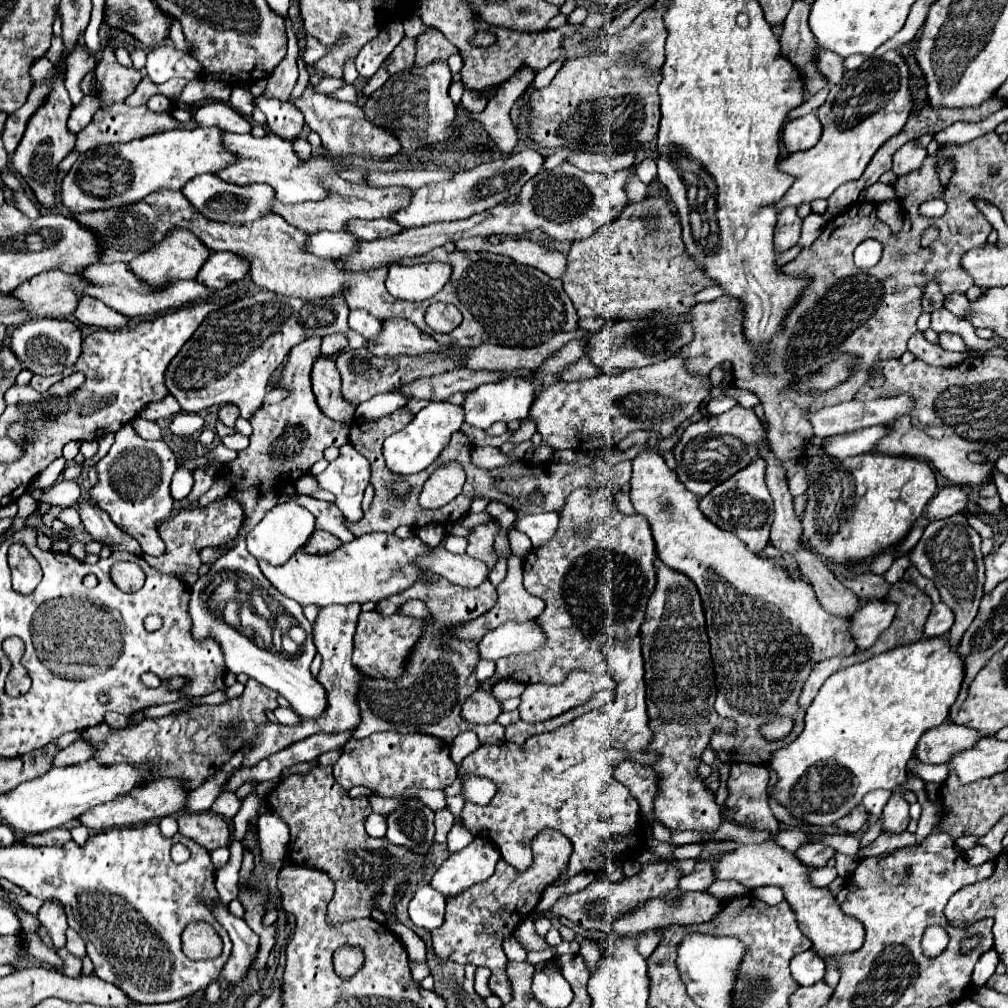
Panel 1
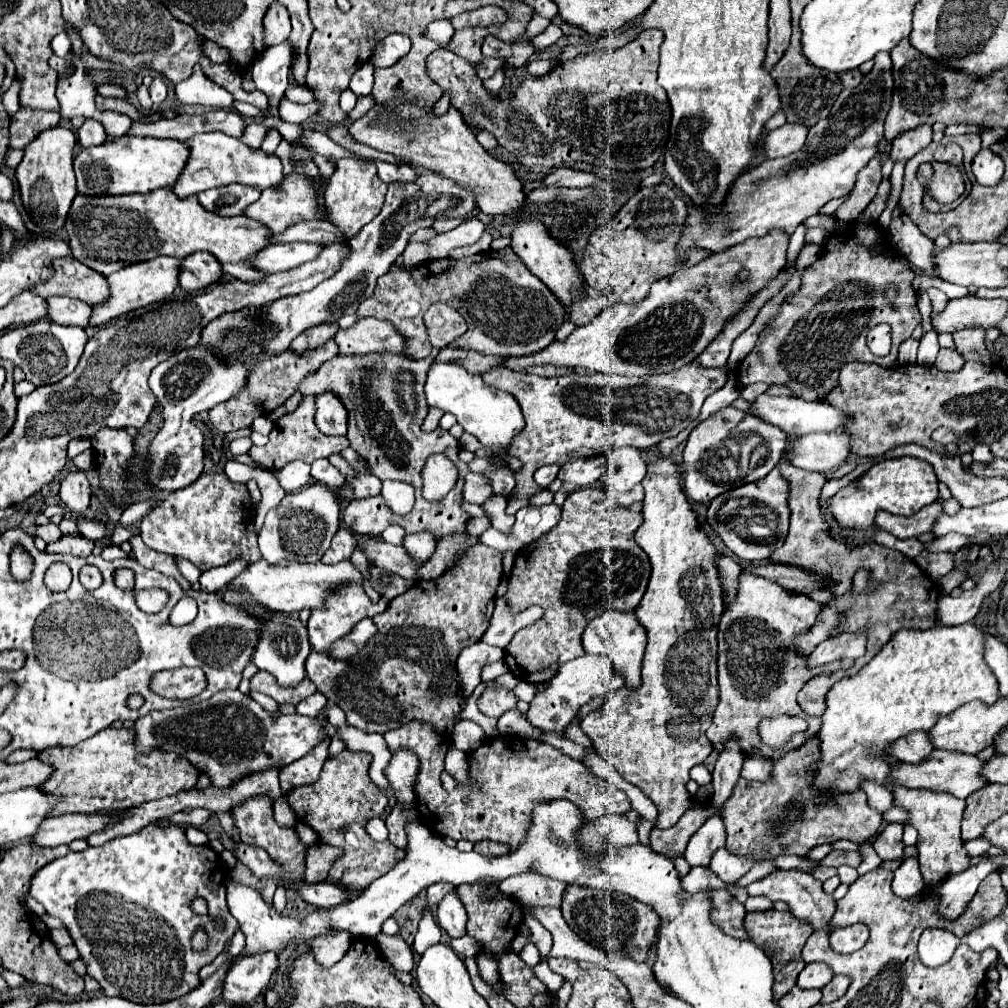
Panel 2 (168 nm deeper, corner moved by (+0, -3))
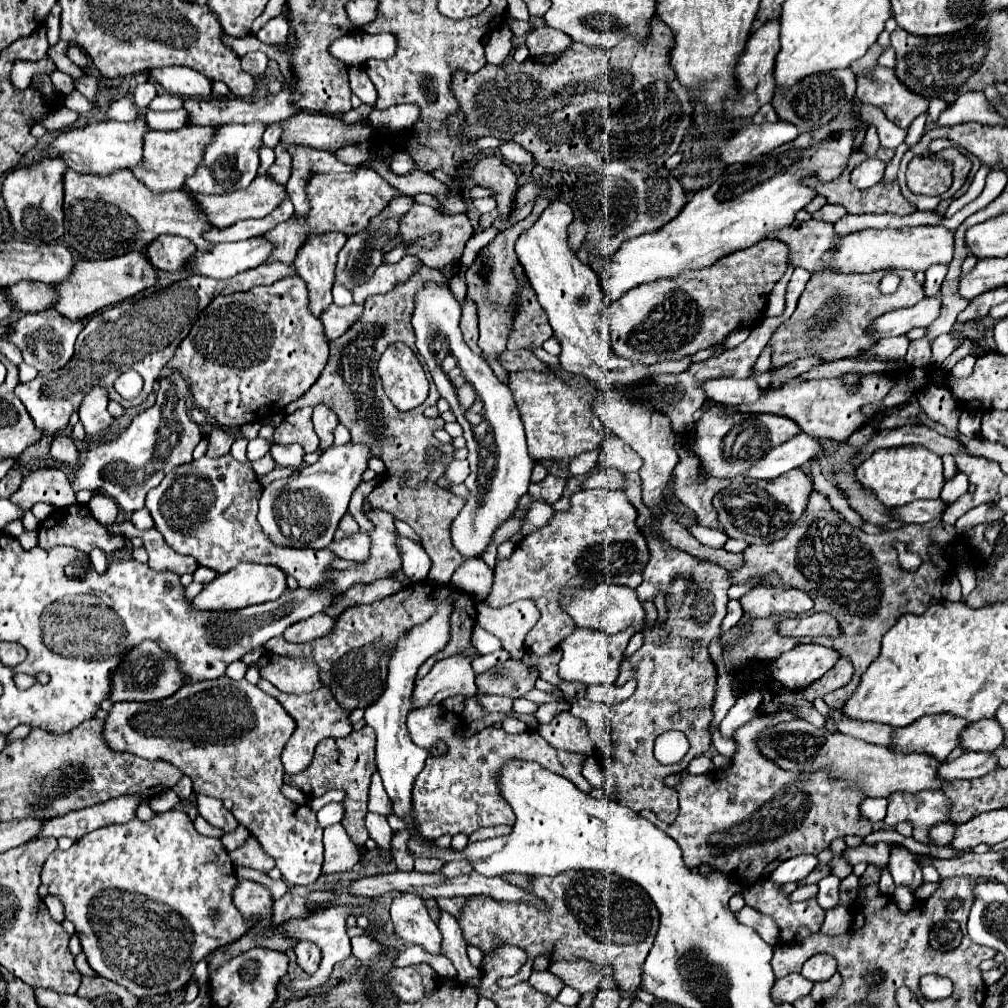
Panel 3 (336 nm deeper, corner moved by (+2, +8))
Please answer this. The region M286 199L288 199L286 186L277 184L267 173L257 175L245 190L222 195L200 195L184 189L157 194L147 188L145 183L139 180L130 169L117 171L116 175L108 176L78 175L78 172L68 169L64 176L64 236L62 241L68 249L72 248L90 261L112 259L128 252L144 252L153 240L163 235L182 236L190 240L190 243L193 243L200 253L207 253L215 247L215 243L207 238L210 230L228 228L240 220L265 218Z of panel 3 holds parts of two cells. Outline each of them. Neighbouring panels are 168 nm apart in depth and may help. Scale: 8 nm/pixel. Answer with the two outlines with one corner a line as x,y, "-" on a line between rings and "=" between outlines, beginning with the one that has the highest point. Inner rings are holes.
68,169
64,176
64,236
62,241
68,249
77,251
90,261
107,260
123,256
128,252
144,252
153,240
163,235
182,236
190,240
200,253
211,252
214,242
207,238
208,232
214,230
204,208
184,189
157,194
145,186
130,169
117,171
116,175
96,176
78,175
=
267,173
257,175
256,179
245,190
222,195
200,195
190,192
190,196
193,196
193,199
201,205
201,208
204,208
210,224
218,229
233,226
240,220
265,218
270,212
273,212
274,208
279,207
283,200
288,199
286,186
277,184

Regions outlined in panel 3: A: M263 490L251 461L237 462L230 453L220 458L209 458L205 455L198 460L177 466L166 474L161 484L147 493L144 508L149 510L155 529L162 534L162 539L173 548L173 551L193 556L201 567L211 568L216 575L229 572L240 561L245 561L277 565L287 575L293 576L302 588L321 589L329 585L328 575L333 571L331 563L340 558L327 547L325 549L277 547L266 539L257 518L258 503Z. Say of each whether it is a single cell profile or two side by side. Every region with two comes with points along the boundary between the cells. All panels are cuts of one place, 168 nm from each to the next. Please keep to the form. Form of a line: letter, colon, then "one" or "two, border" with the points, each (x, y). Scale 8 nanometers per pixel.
A: one

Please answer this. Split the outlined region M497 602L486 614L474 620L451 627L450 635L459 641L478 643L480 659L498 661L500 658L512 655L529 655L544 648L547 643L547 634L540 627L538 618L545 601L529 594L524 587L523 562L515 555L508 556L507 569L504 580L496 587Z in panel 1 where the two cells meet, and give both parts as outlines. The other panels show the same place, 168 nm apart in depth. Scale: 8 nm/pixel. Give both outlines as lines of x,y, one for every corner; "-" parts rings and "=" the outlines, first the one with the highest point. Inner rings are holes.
515,555
508,556
507,569
505,571
504,580
496,587
497,590
497,602
487,611
486,614
478,616
474,620
466,623
455,625
451,627
450,635
457,637
459,641
472,641
480,643
485,634
489,631
499,627
506,621
512,619
518,619
519,621
527,621
530,618
538,618
543,609
545,609
545,601
541,598
537,598
535,595
529,594
524,587
524,576
523,576
523,562
519,557
=
536,618
527,621
512,619
485,634
478,643
480,659
498,661
500,658
512,655
529,655
544,648
547,643
547,634
540,627

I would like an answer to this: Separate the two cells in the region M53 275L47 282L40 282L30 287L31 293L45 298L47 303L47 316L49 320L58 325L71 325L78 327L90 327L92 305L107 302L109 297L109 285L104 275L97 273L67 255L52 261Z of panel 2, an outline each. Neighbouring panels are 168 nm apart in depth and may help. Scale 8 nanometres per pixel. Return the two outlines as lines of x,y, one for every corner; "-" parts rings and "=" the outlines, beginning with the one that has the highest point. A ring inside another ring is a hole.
69,255
52,261
52,268
53,275
47,282
30,287
31,293
41,298
54,295
72,297
89,306
107,302
110,291
104,275
=
67,296
46,297
47,316
49,320
58,325
71,325
78,327
90,327
92,306
79,299

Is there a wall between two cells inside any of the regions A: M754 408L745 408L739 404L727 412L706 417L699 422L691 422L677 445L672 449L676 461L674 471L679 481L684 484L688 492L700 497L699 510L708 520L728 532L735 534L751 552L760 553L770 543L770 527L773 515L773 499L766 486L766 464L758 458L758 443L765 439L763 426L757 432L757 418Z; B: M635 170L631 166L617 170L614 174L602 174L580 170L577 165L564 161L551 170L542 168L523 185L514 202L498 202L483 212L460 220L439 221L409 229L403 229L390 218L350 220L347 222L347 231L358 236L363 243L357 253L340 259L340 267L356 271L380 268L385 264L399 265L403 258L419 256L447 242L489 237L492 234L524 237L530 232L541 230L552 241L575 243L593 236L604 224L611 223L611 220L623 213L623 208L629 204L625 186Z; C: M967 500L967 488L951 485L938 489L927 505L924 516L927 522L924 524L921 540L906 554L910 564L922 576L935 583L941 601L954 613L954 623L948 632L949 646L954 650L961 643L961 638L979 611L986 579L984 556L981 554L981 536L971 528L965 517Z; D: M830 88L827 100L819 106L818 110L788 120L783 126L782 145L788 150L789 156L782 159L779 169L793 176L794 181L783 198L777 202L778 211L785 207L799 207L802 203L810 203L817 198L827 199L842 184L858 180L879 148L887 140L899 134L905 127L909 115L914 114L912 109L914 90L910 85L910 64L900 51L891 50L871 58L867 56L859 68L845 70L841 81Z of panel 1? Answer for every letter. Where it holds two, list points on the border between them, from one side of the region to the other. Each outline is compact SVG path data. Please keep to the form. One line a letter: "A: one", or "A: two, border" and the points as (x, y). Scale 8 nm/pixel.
A: two, border (758, 458), (749, 462), (739, 471), (736, 471), (700, 497)
B: two, border (403, 230), (388, 237), (365, 240), (363, 242)
C: two, border (964, 513), (957, 512), (946, 517), (927, 521)
D: two, border (816, 111), (815, 113), (822, 128), (818, 142), (809, 149), (794, 151), (789, 154)

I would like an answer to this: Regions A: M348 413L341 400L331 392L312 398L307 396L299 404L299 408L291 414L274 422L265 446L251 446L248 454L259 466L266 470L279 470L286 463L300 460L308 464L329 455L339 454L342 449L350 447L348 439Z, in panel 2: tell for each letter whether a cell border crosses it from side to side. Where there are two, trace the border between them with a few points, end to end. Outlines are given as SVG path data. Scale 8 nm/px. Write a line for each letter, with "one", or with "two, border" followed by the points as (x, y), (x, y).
A: two, border (314, 399), (315, 411), (313, 419), (316, 426), (324, 434), (345, 436)

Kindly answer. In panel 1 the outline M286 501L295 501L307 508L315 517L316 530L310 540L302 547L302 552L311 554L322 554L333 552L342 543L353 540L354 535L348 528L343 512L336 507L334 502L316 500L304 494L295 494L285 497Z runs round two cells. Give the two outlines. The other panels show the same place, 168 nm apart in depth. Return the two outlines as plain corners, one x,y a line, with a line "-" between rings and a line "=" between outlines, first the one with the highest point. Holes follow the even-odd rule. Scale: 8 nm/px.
295,494
285,497
286,501
295,501
296,503
307,508
313,517
315,517
316,529
329,531
341,539
342,543
348,543
353,540
354,535
348,528
346,518
343,512
336,507
334,502
325,500
316,500
311,496
304,494
=
323,529
314,530
314,535
311,535
310,540
302,547
302,552
311,554
322,554
333,552
341,546
342,542
337,536

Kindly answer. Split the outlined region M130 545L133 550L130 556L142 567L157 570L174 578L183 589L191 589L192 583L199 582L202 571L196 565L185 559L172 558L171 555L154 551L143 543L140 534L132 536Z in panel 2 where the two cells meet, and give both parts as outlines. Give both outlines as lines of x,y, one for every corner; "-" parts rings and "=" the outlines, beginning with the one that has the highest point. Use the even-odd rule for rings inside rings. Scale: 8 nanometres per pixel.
140,534
132,536
130,545
133,550
130,556
133,556
136,562
142,565
142,567
157,570
159,573
163,573
163,575
168,575
177,580
177,583
179,583
183,589
191,589
192,583
189,583
189,581
183,577
183,574
181,574
178,569
177,562
175,562
175,558
172,558
171,555
166,555
147,547
141,540
=
175,558
175,562
177,562
179,571
183,574
183,577
189,581
189,583
199,582
202,571
198,569
196,565
181,558

